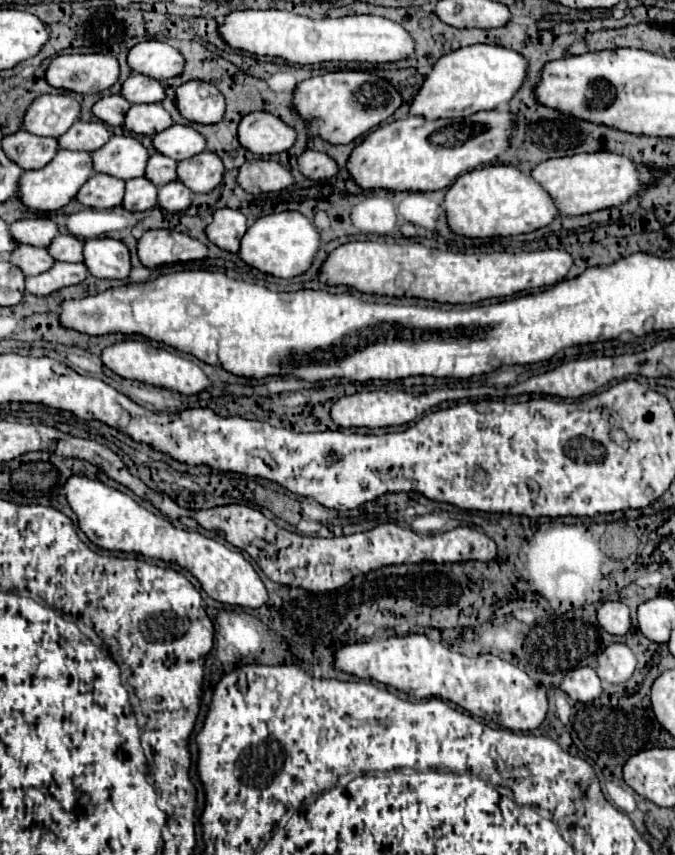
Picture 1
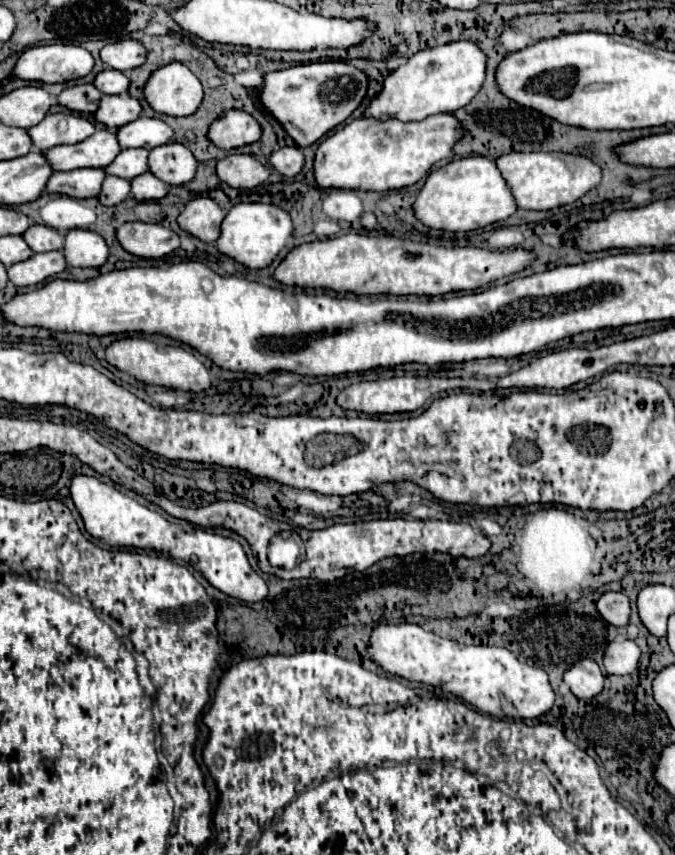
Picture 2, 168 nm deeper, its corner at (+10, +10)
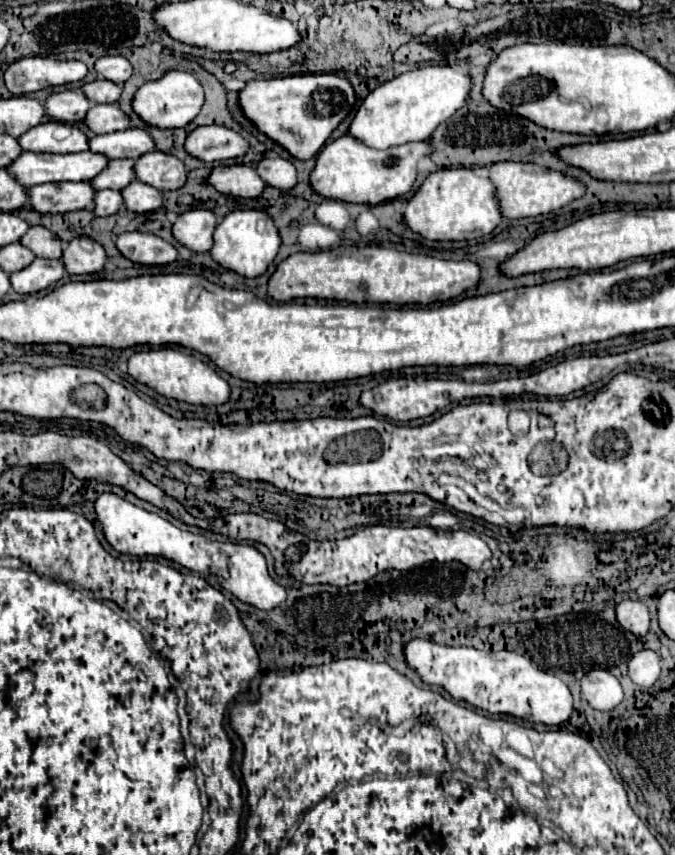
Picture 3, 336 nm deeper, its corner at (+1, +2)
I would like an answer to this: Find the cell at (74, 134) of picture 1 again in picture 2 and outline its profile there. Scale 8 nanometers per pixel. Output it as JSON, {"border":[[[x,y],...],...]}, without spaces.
{"border":[[[48,114],[36,128],[30,128],[28,134],[32,136],[34,148],[46,152],[52,146],[60,144],[78,144],[94,134],[94,124],[78,114]]]}

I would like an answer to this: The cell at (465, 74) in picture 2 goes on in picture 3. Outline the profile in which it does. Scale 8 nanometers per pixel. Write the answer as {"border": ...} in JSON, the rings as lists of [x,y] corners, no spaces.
{"border":[[[423,66],[405,72],[381,86],[377,86],[357,110],[349,134],[371,148],[385,150],[389,146],[427,140],[429,134],[447,122],[457,110],[467,104],[473,78],[453,66]]]}

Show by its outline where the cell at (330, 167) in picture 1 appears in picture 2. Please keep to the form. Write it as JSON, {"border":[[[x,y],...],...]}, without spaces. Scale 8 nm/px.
{"border":[[[284,146],[284,148],[278,148],[274,150],[270,156],[268,156],[268,164],[272,170],[276,170],[278,174],[282,176],[296,176],[302,166],[304,166],[304,156],[302,152],[296,148],[296,146]]]}

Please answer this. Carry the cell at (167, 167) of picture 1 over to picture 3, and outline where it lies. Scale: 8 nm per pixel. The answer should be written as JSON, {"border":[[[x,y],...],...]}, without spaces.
{"border":[[[113,160],[101,176],[95,176],[91,180],[93,188],[103,190],[103,188],[113,188],[113,190],[123,190],[135,180],[135,160]]]}

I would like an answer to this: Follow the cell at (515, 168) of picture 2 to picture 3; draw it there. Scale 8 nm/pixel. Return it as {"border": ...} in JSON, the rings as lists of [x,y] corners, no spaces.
{"border":[[[523,162],[491,164],[489,178],[493,180],[493,184],[497,184],[497,194],[501,196],[501,208],[505,212],[505,218],[529,218],[549,214],[567,206],[573,200],[579,200],[587,192],[587,186],[573,176]]]}

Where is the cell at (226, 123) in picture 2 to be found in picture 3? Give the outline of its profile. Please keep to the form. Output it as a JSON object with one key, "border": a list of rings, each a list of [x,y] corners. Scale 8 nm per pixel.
{"border":[[[201,126],[189,134],[185,150],[205,162],[239,158],[249,152],[249,142],[225,126]]]}

